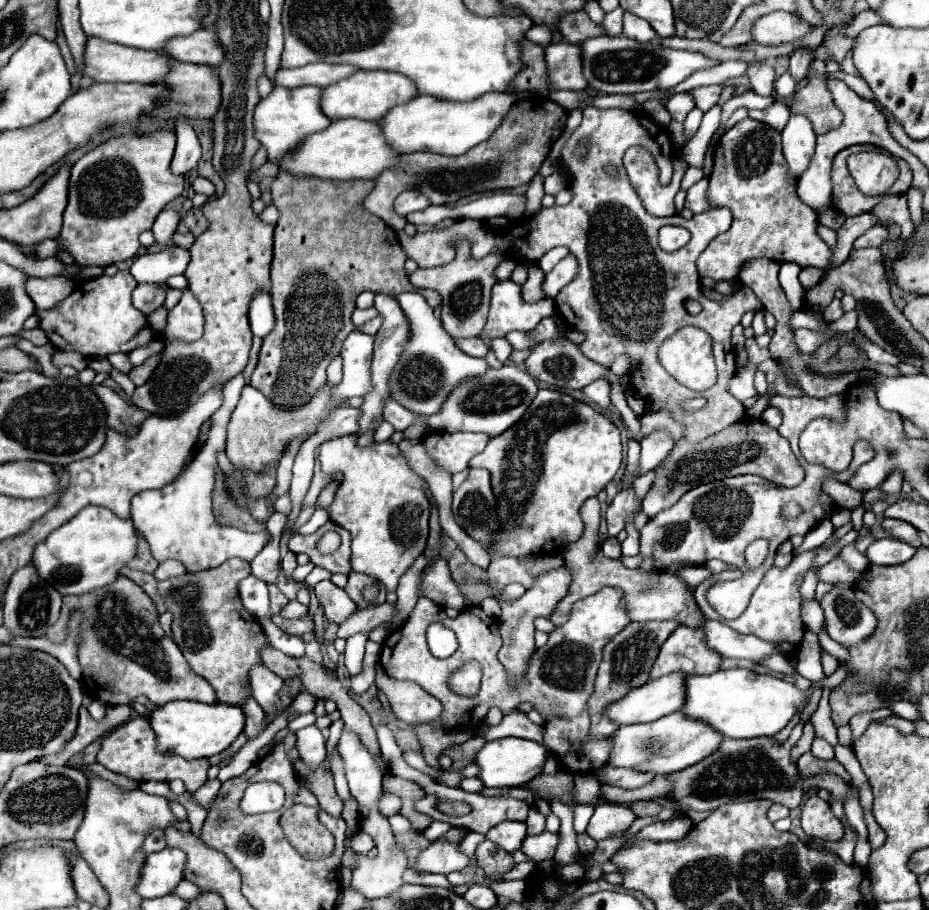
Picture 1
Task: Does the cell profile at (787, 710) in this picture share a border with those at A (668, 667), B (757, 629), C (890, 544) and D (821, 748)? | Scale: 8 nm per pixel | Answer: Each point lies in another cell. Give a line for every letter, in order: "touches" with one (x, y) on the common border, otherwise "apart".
A: touches (702, 674)
B: apart
C: apart
D: apart

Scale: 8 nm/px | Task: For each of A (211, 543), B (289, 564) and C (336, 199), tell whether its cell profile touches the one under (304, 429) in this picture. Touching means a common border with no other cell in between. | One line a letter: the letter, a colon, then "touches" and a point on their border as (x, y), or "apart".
A: touches (231, 415)
B: apart
C: touches (281, 407)

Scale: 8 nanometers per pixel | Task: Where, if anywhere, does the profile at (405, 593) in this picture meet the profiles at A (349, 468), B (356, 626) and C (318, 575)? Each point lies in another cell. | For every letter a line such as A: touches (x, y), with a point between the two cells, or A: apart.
A: touches (408, 568)
B: touches (396, 613)
C: apart

